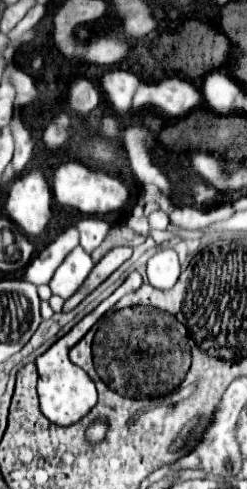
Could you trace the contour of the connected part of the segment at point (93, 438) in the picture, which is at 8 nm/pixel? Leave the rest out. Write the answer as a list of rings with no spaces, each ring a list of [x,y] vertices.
[[[97,420],[89,430],[87,430],[87,438],[89,438],[89,442],[99,442],[103,436],[105,436],[105,422],[101,422],[101,420]]]

